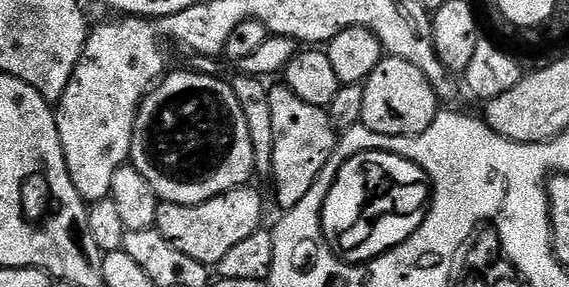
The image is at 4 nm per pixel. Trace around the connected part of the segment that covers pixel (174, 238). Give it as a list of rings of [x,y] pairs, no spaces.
[[[246,186],[224,192],[202,204],[158,203],[155,227],[175,250],[187,254],[187,258],[215,266],[234,246],[243,242],[243,238],[259,231],[264,212],[265,204],[260,194],[253,186]]]

